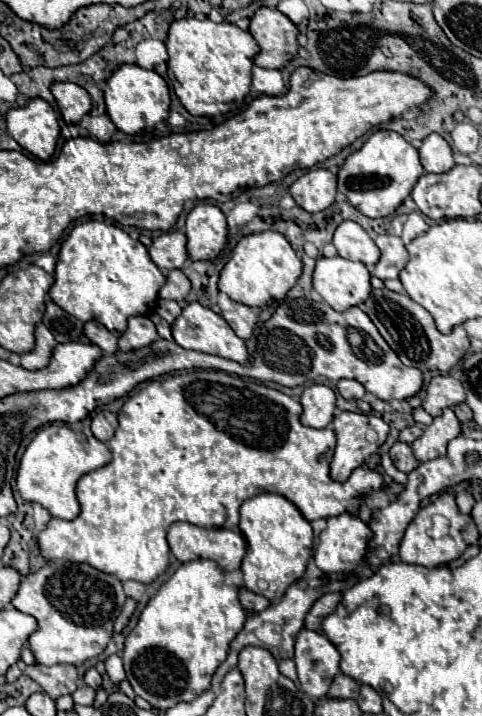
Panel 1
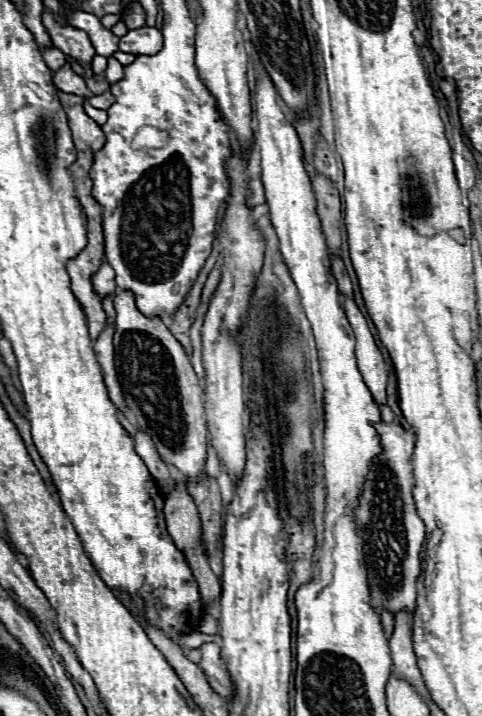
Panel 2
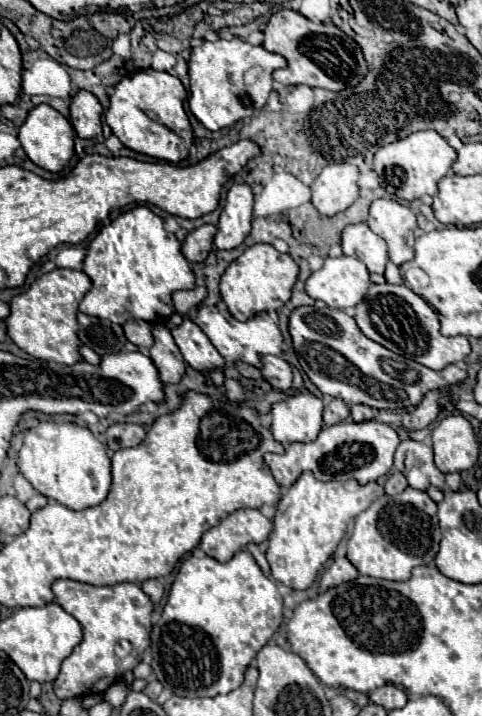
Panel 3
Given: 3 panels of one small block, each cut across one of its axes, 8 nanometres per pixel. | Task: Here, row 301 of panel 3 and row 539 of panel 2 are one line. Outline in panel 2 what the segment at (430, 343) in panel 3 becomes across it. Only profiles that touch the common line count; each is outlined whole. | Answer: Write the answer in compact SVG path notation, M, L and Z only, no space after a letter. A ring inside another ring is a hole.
M380 422L376 428L384 450L370 464L368 482L364 484L360 506L356 510L356 520L362 536L364 568L368 572L372 606L378 612L388 608L396 614L404 608L416 608L416 578L422 572L422 544L426 540L426 528L416 514L412 498L414 476L410 458L416 438L398 422Z

